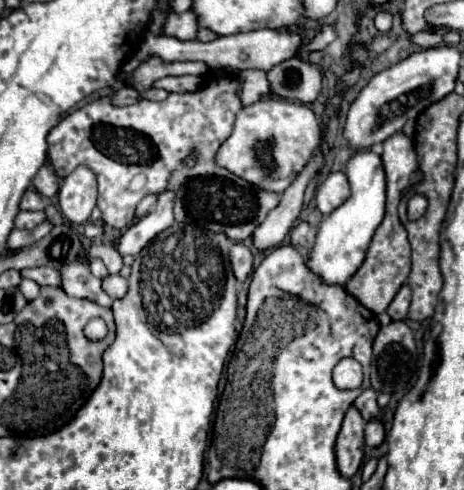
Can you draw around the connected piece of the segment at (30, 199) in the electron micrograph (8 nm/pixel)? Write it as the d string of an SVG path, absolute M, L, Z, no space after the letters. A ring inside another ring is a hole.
M27 190L21 198L21 210L43 210L45 204L43 204L43 198L39 192L35 190Z

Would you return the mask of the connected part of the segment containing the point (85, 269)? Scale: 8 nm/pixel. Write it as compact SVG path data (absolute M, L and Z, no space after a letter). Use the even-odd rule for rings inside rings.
M71 262L71 264L65 264L59 272L61 272L61 280L63 280L63 290L69 296L85 298L99 306L113 304L113 300L101 288L101 280L91 274L89 266L85 266L81 262Z

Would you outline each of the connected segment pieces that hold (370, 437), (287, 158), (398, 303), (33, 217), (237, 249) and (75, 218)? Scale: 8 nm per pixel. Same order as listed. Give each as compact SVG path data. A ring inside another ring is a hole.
M367 422L365 424L365 446L379 446L385 438L385 428L381 422Z
M269 98L269 100L261 100L261 102L255 102L251 106L245 106L239 114L237 114L237 120L235 120L235 128L233 128L233 134L221 144L219 152L217 152L217 164L231 170L233 174L245 178L247 182L263 188L263 190L269 190L269 192L283 192L295 178L297 174L305 168L305 164L311 160L311 156L317 152L319 148L319 140L321 140L321 134L319 134L319 120L317 116L313 114L313 110L305 104L297 104L297 102L285 102L285 100L279 100L279 98ZM263 148L269 148L270 153L273 152L273 167L270 167L263 162L260 162L258 158L259 151Z
M405 284L405 286L397 292L397 296L393 298L393 302L389 304L387 314L389 314L393 320L403 320L403 318L407 316L409 302L411 302L411 290L409 290L409 286Z
M19 212L15 216L15 228L35 228L37 224L41 224L45 220L45 212Z
M233 242L229 248L229 260L231 260L231 268L233 268L237 282L243 282L253 270L251 250L247 246L243 246L241 242Z
M77 166L59 190L59 206L63 216L73 224L85 224L97 206L97 178L87 166Z

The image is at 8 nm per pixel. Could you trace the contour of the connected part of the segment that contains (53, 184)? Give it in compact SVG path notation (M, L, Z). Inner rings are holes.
M45 162L45 164L41 166L41 170L37 172L33 184L35 184L35 188L37 188L43 196L49 196L49 198L51 198L51 196L57 194L57 190L59 190L59 178L55 176L55 170L53 170L53 166L51 166L49 162Z

